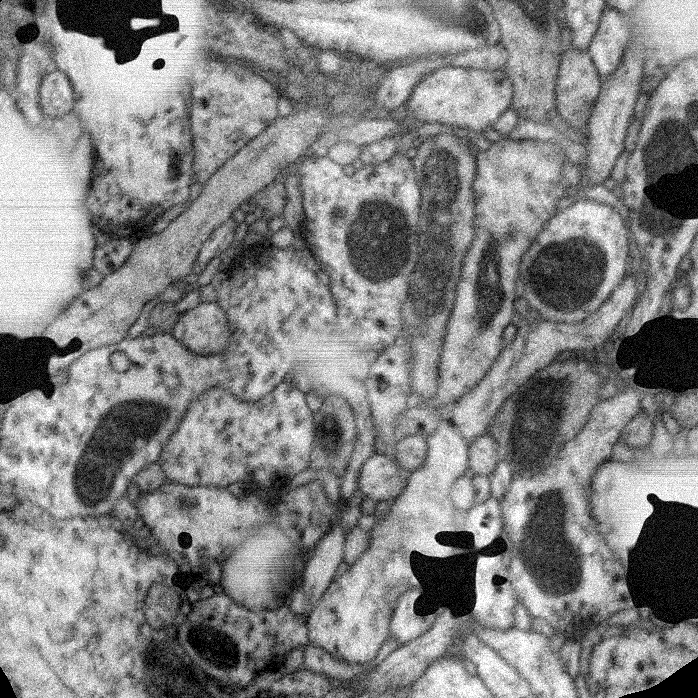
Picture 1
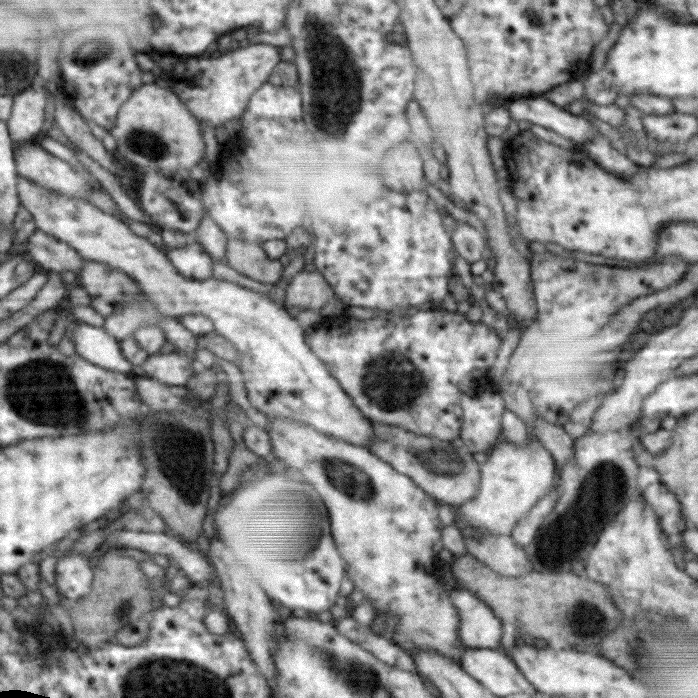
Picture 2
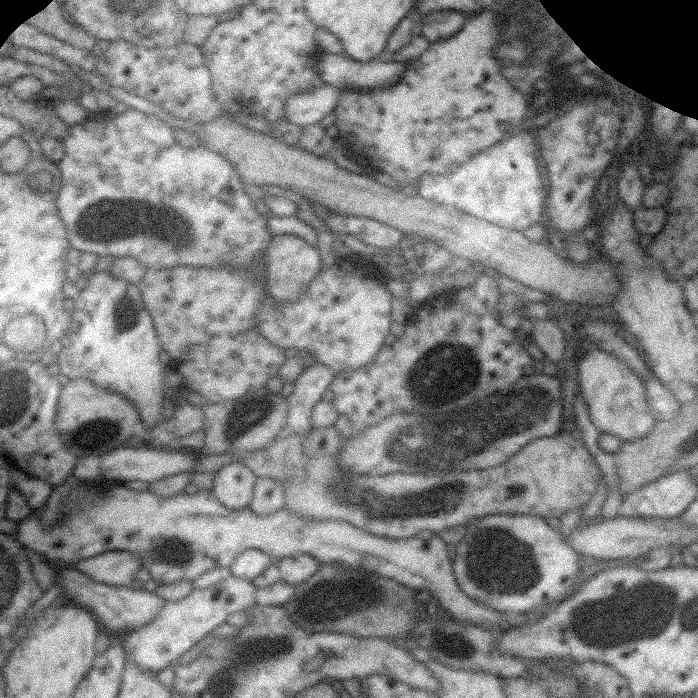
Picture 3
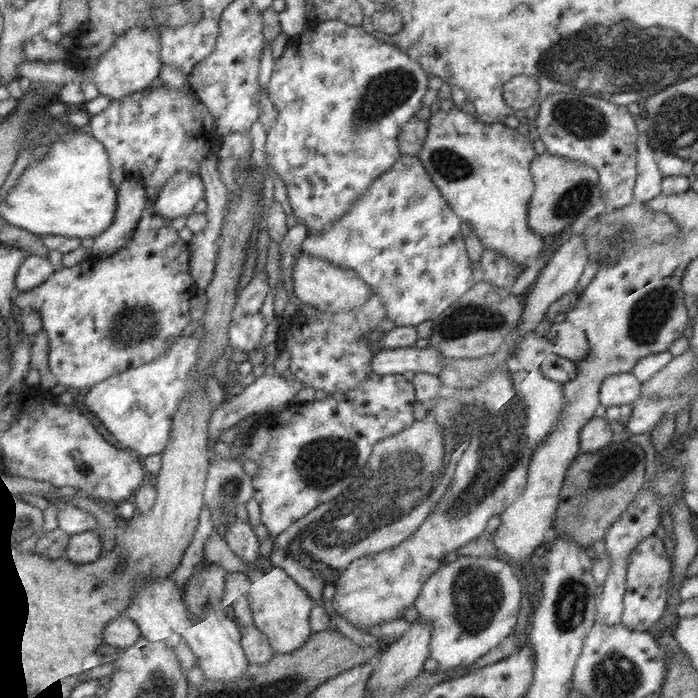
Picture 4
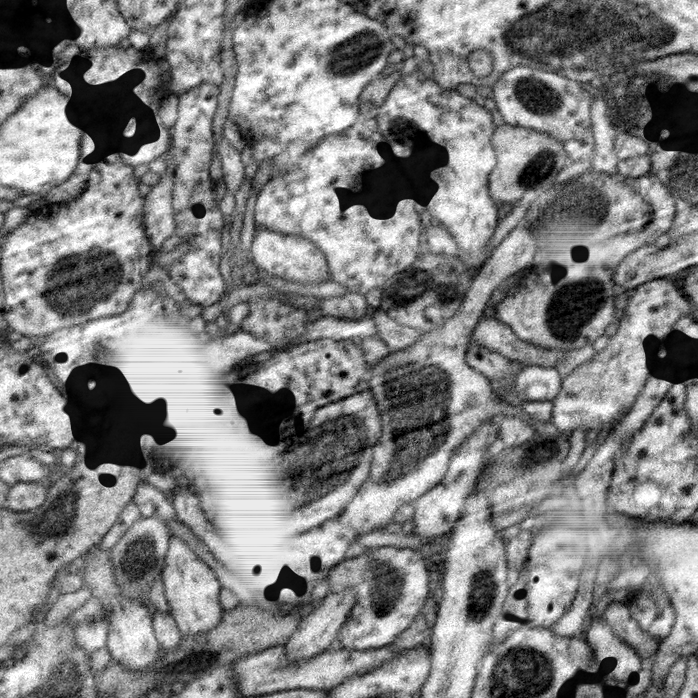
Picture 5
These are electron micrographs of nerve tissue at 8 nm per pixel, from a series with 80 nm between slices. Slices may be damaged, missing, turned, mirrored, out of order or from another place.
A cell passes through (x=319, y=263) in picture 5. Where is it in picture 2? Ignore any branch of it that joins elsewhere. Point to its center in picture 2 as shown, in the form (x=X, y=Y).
(x=401, y=169)

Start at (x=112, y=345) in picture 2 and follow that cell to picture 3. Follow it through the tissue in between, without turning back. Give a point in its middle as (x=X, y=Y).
(x=179, y=626)

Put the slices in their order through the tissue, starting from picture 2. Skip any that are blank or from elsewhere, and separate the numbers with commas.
2, 1, 3, 4, 5

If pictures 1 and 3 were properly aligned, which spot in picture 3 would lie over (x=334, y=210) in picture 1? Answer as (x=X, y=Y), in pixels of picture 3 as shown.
(x=456, y=323)

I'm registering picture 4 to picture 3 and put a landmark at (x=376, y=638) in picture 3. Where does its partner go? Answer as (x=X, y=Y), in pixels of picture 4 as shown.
(x=607, y=536)

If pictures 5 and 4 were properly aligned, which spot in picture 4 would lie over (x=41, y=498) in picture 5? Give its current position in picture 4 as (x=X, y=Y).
(x=101, y=547)

